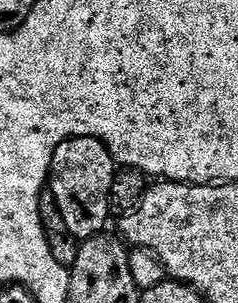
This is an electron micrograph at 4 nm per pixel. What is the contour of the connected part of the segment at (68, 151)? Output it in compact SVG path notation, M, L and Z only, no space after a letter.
M71 137L54 151L47 188L50 196L58 202L58 211L62 211L66 227L70 227L70 235L74 235L77 241L86 241L105 232L104 224L110 218L112 208L110 187L114 183L117 168L110 151L93 137Z

